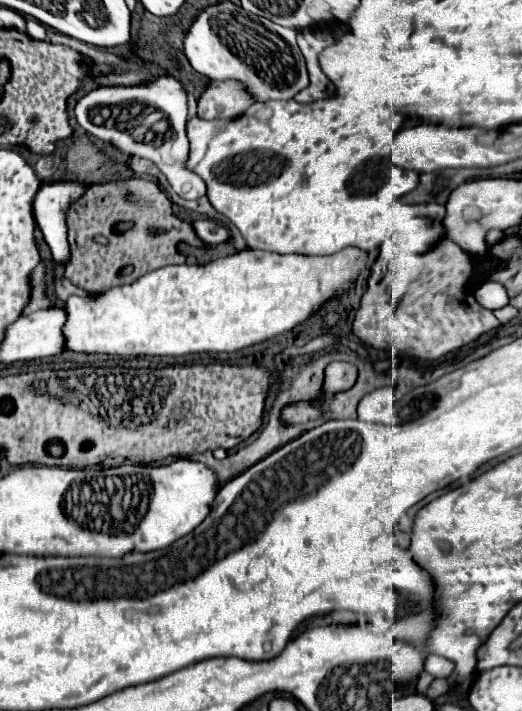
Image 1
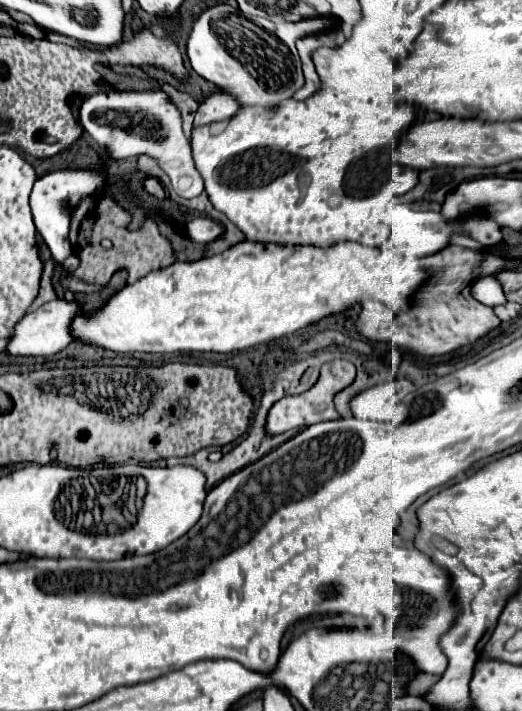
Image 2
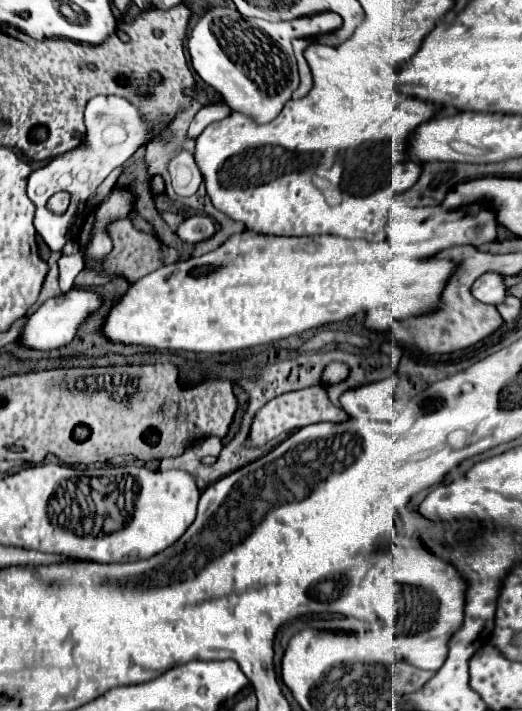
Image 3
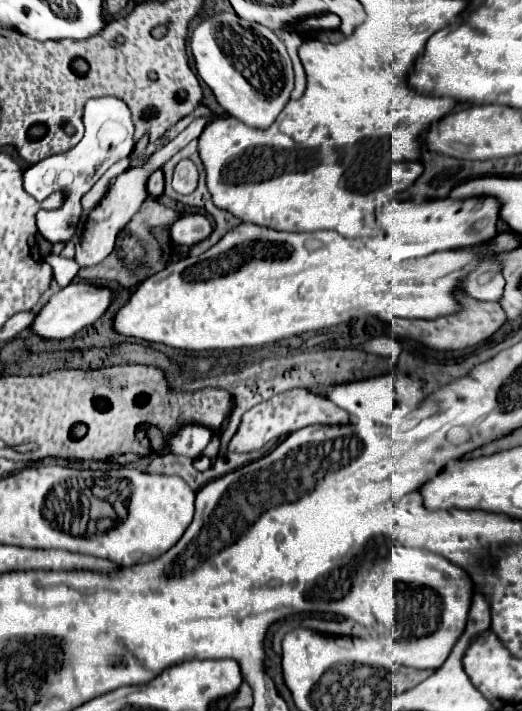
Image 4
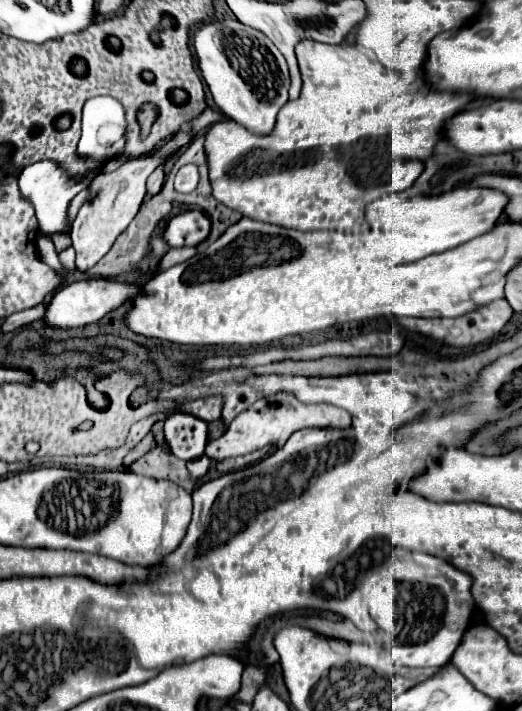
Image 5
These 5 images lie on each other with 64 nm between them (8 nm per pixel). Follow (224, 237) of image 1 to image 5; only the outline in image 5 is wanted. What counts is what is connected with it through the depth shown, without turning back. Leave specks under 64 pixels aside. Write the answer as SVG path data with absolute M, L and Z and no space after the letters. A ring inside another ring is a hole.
M190 210L170 218L164 238L170 246L198 246L202 240L208 238L210 220L200 210Z

